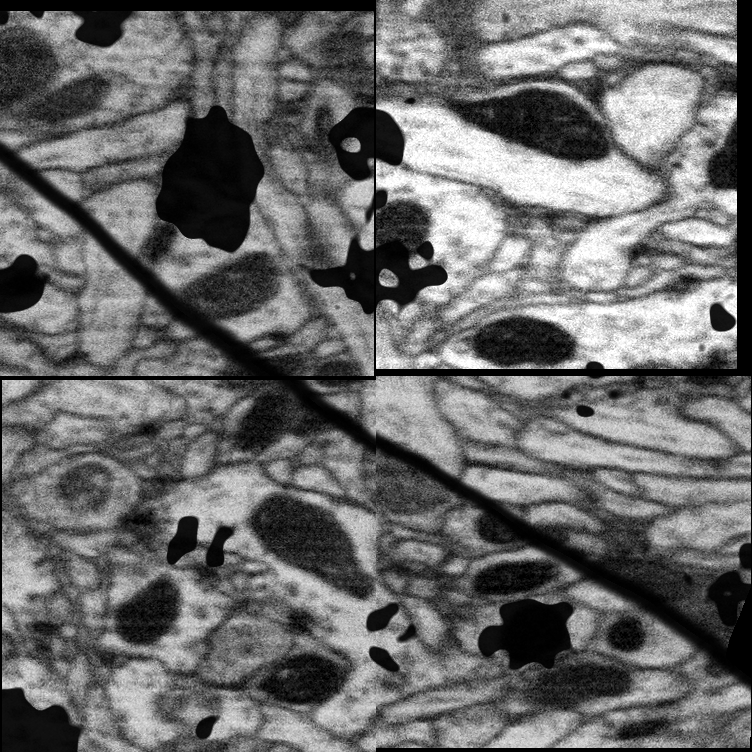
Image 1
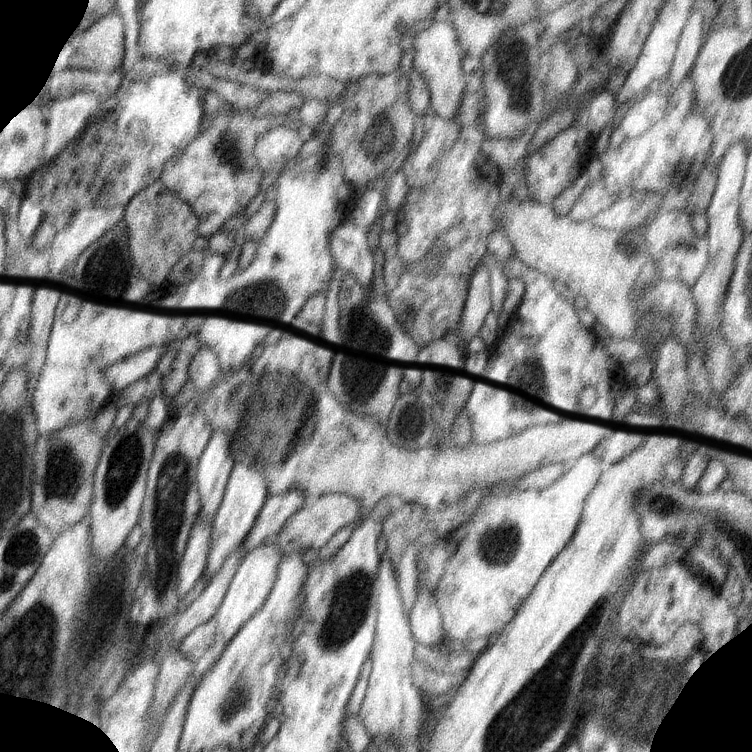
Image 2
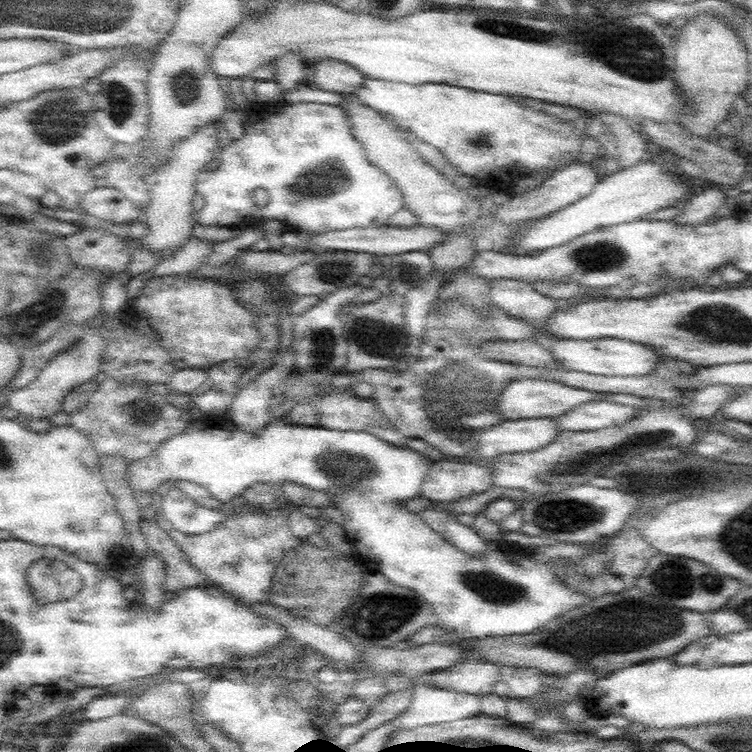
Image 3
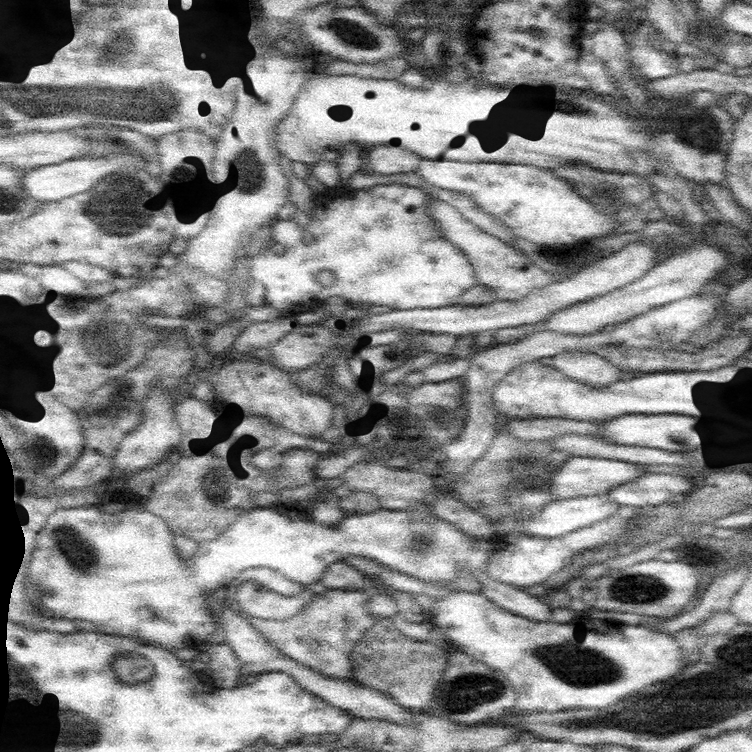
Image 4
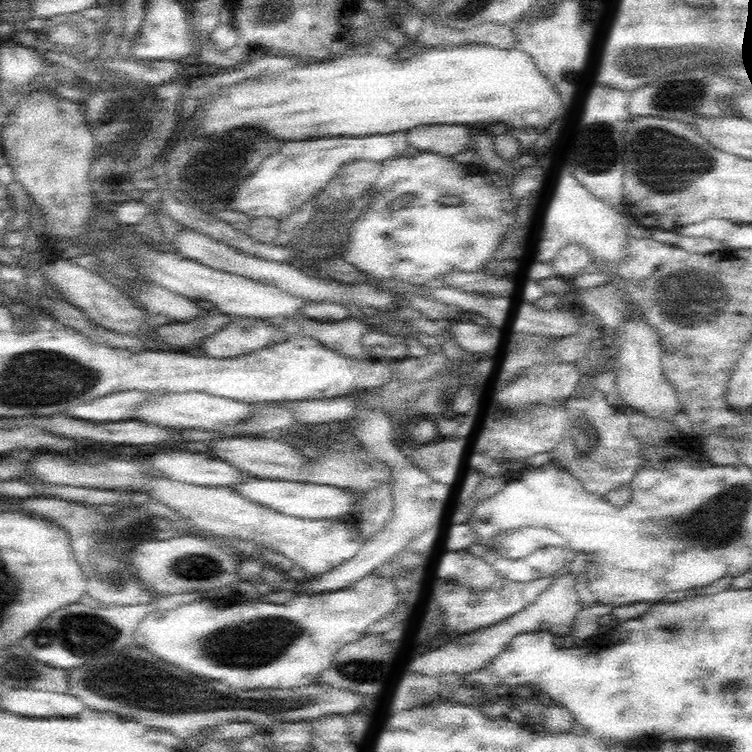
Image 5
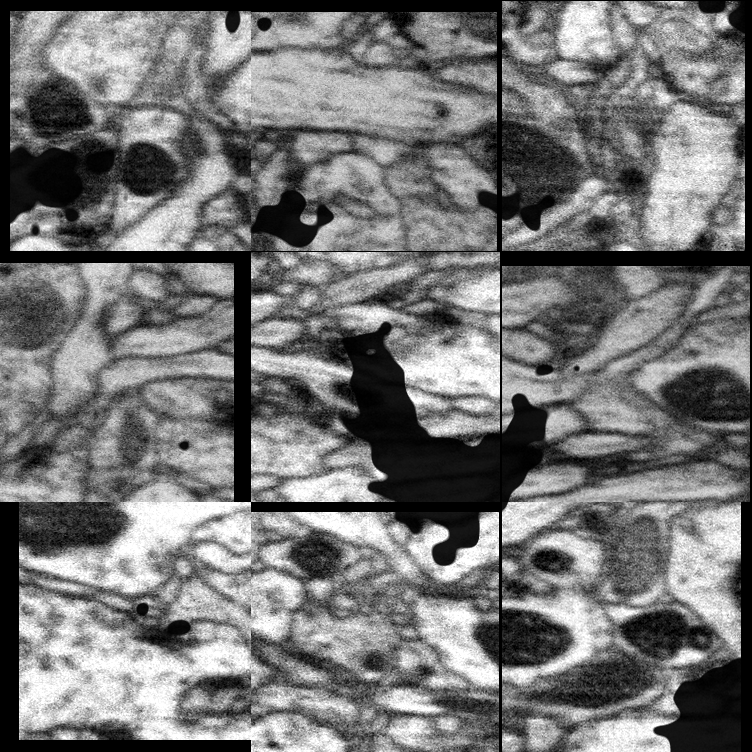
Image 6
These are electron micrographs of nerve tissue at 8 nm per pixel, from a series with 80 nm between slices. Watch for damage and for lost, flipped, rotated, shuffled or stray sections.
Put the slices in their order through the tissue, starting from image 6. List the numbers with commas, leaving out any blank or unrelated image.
6, 5, 4, 3, 2, 1

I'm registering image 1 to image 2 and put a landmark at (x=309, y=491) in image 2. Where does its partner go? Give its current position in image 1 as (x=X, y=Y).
(x=438, y=425)

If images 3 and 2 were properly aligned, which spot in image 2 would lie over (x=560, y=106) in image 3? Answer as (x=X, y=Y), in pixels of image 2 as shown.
(x=502, y=633)

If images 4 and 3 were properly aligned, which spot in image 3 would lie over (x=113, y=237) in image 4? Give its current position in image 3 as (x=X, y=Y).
(x=48, y=148)

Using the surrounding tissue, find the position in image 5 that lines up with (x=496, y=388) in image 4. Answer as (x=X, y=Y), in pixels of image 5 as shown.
(x=335, y=366)

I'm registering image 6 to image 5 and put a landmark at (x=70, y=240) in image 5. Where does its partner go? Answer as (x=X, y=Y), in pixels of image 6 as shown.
(x=678, y=239)

